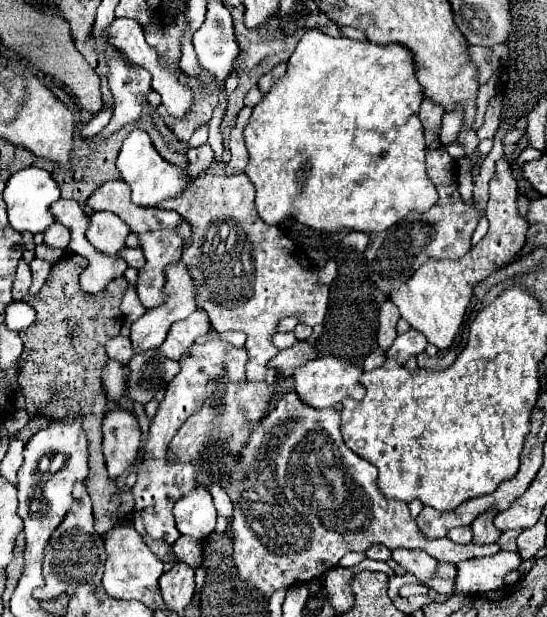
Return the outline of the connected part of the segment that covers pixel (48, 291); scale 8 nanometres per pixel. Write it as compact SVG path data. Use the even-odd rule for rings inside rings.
M70 254L64 260L56 262L40 288L40 292L32 298L32 306L36 310L36 320L26 332L20 332L24 342L22 362L18 382L22 386L22 394L28 402L40 406L48 402L48 416L70 420L74 416L84 416L84 430L88 436L88 466L90 474L86 478L86 488L94 504L94 522L96 532L106 536L118 522L120 494L116 484L106 474L106 464L102 456L102 418L106 412L104 388L102 388L102 366L106 362L106 342L120 334L122 328L122 312L120 302L128 288L128 280L110 282L100 294L86 294L80 290L78 274L86 268L86 260Z

